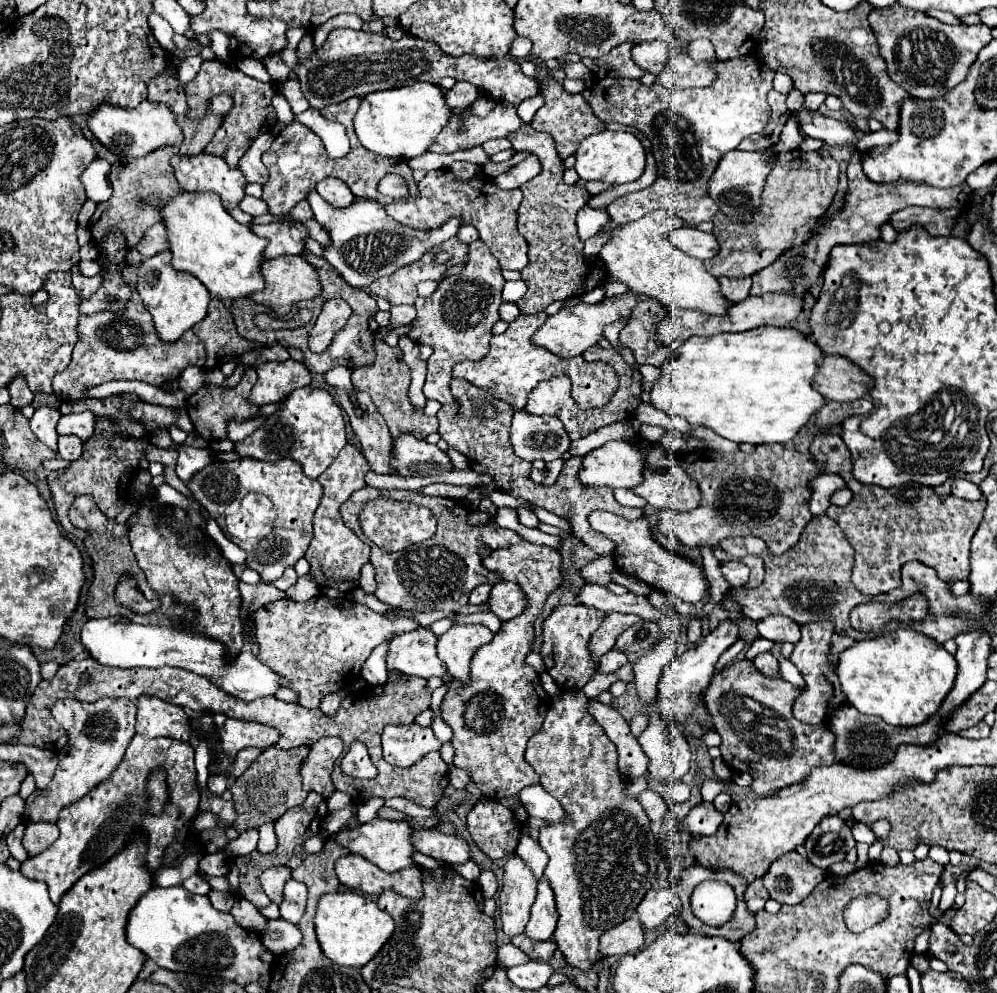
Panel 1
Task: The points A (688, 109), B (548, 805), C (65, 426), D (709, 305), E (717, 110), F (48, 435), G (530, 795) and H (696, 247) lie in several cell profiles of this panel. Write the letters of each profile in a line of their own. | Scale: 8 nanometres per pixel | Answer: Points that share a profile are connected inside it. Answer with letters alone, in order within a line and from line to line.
A E
B G
C
D
F
H

